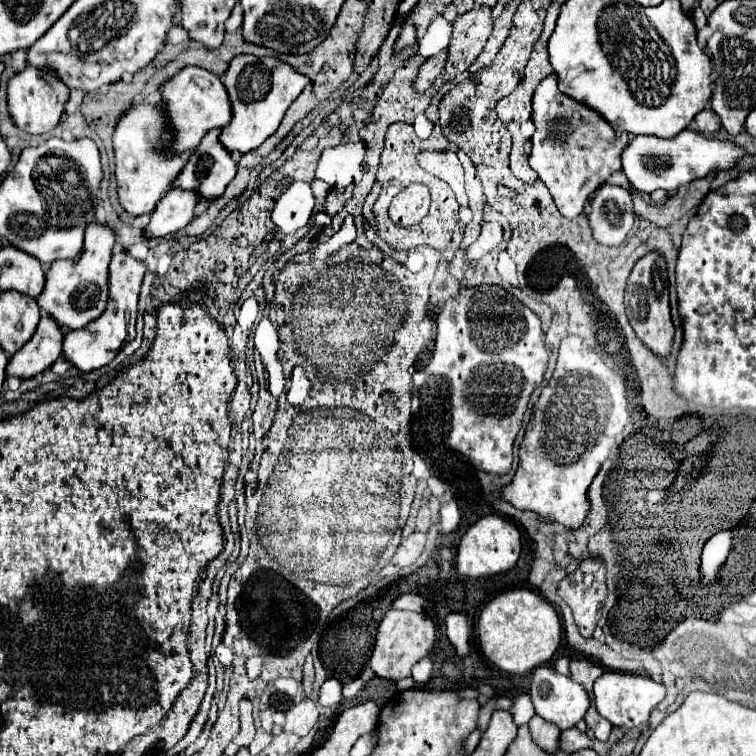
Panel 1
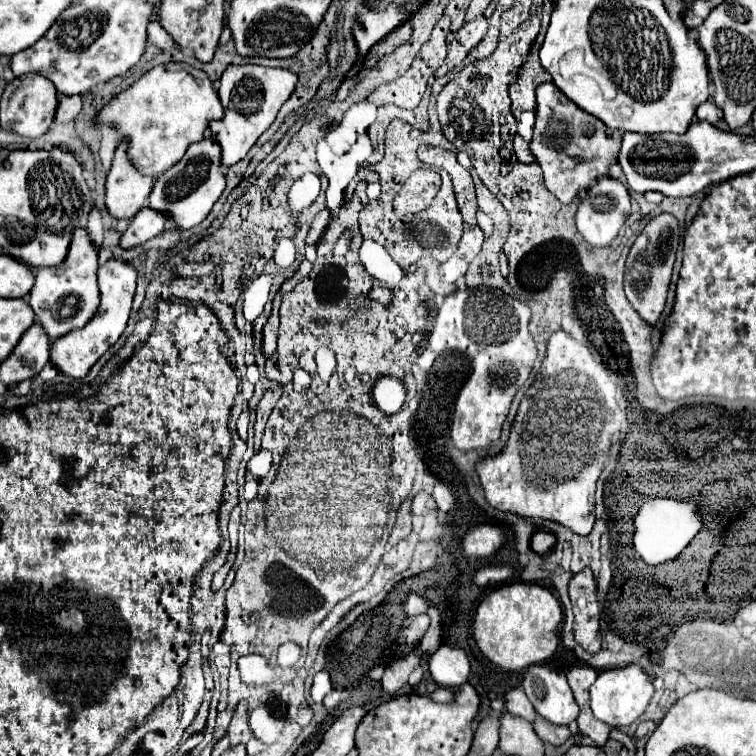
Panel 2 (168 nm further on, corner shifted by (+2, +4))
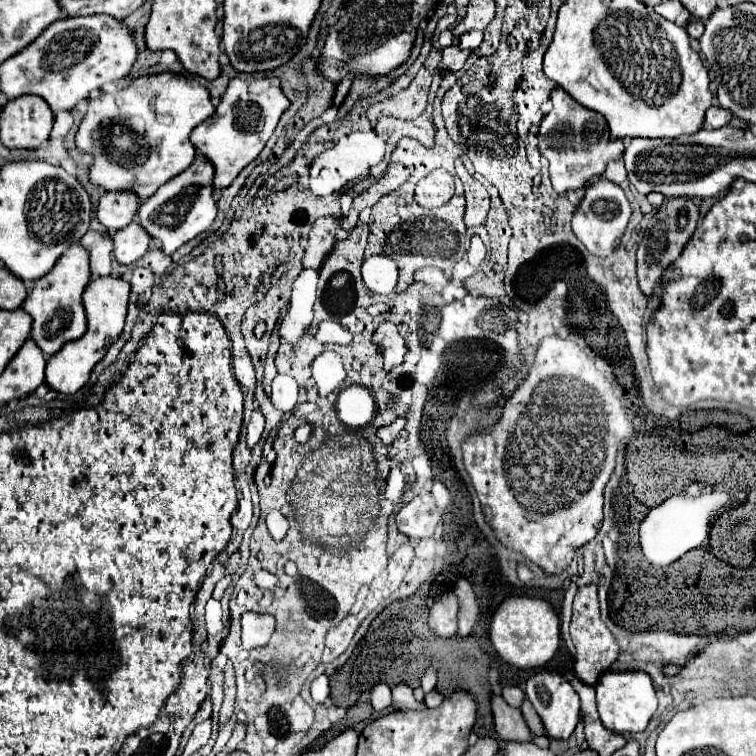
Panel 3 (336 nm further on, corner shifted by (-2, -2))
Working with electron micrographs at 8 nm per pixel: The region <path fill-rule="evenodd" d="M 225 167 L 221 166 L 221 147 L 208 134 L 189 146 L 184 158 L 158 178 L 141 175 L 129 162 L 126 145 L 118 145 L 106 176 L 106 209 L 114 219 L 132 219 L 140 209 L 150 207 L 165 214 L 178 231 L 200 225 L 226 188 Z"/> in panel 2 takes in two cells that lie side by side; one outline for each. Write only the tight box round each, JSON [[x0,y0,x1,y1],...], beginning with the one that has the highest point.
[[147,134,226,231],[106,145,155,219]]

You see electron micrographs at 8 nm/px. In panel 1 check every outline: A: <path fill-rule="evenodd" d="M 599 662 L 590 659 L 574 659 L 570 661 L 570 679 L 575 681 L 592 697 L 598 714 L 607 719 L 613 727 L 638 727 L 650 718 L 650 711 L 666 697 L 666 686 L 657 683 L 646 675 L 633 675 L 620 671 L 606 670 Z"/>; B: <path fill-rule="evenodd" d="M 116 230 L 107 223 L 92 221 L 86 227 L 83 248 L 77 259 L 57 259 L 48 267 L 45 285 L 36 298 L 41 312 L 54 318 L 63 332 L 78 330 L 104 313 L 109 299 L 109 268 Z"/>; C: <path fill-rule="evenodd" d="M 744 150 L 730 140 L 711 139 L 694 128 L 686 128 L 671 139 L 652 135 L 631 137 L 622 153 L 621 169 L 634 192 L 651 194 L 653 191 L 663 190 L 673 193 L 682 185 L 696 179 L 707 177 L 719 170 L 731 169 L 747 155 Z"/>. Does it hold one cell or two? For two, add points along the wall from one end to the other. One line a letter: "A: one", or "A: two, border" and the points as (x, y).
A: two, border (604, 671), (592, 683), (592, 696)
B: one
C: one

